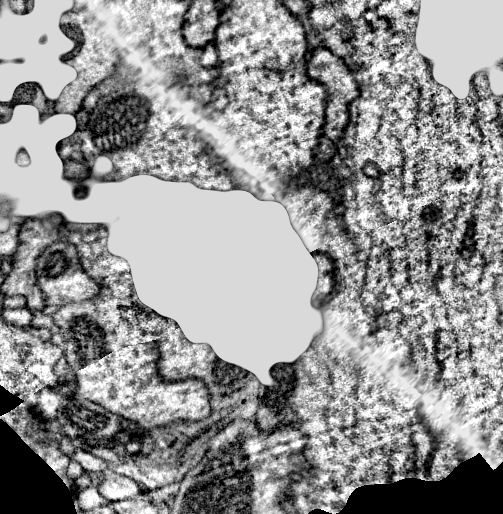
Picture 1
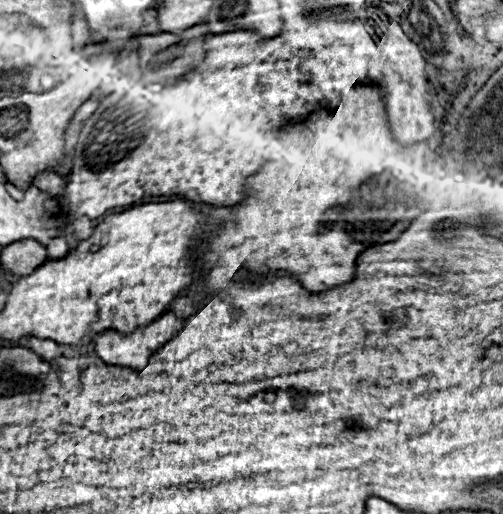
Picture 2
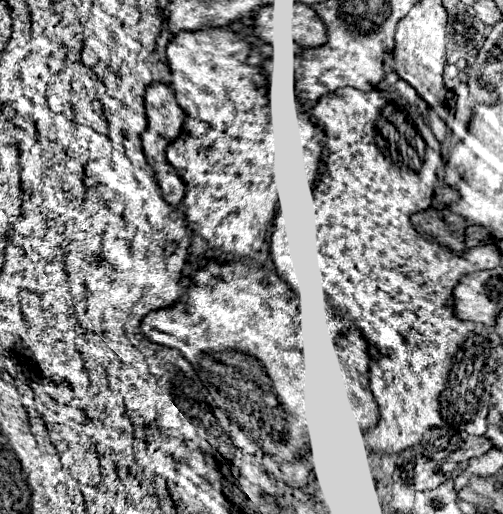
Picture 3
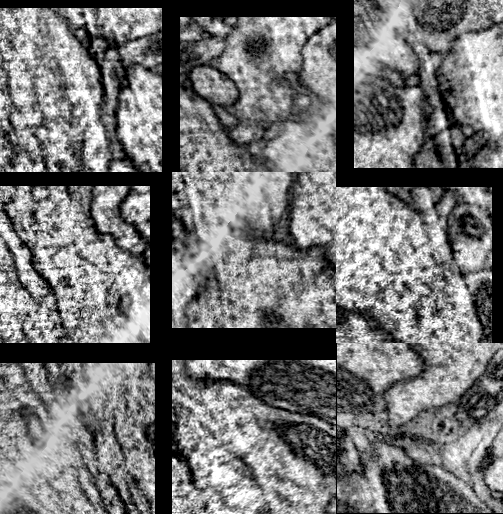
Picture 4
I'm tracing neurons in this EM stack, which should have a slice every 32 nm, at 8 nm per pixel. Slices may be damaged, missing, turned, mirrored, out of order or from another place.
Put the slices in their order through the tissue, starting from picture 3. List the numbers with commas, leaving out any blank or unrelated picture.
3, 4, 1, 2

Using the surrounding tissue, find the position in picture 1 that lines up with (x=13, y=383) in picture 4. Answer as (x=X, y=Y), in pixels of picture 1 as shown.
(x=474, y=192)

